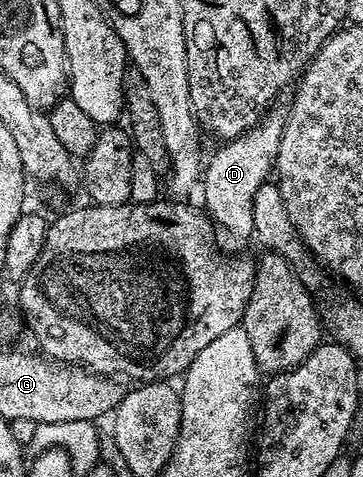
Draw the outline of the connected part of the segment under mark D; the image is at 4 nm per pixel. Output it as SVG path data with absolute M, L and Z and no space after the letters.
M270 110L258 123L252 125L242 136L227 140L222 149L205 165L200 180L200 193L206 199L205 211L215 225L218 224L230 236L247 236L253 233L252 198L256 190L271 179L278 163L280 138L284 134L286 116Z

